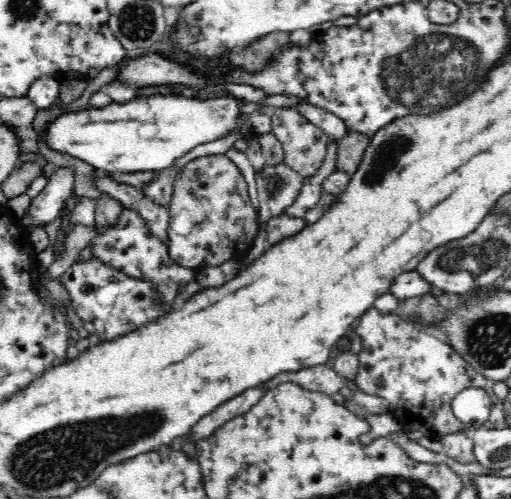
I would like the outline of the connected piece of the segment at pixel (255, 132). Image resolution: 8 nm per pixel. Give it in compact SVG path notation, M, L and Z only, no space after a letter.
M150 95L138 96L128 104L116 104L112 101L102 108L89 107L80 111L65 111L50 121L45 130L44 141L50 149L83 160L99 172L136 174L136 172L158 172L158 170L168 168L178 159L194 151L197 146L225 140L226 136L231 134L248 142L245 153L254 170L257 171L266 165L260 138L270 133L272 133L270 112L251 114L240 112L240 104L234 97L188 100L188 98L178 98L178 96Z

